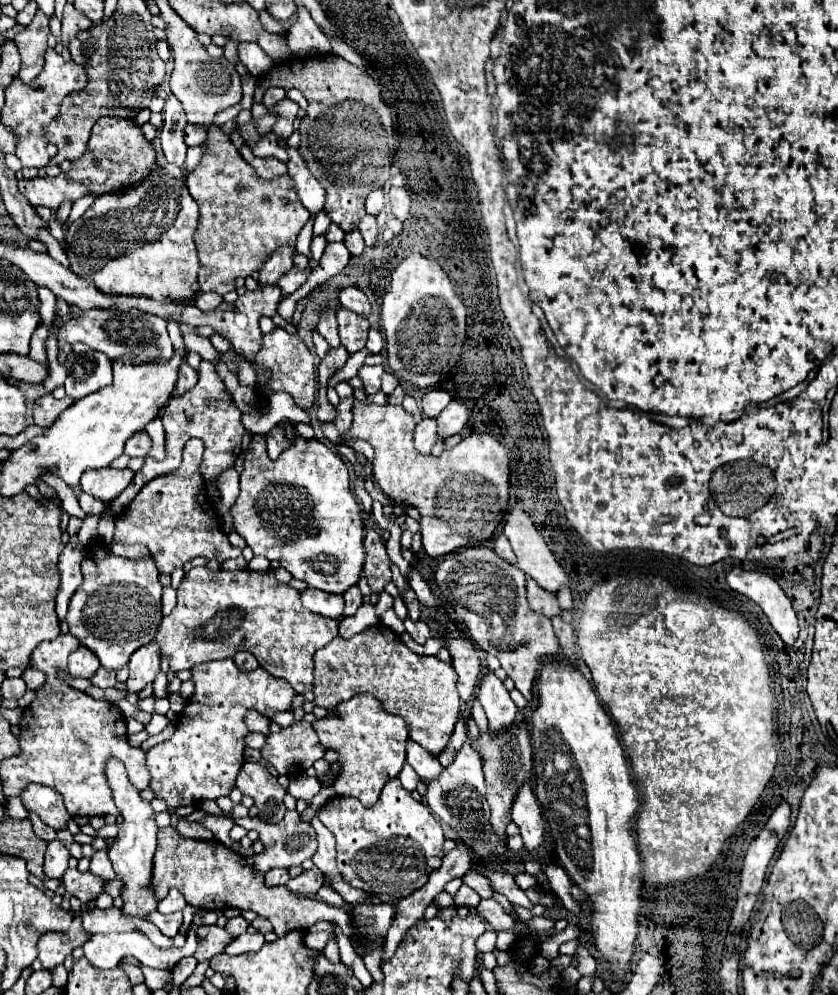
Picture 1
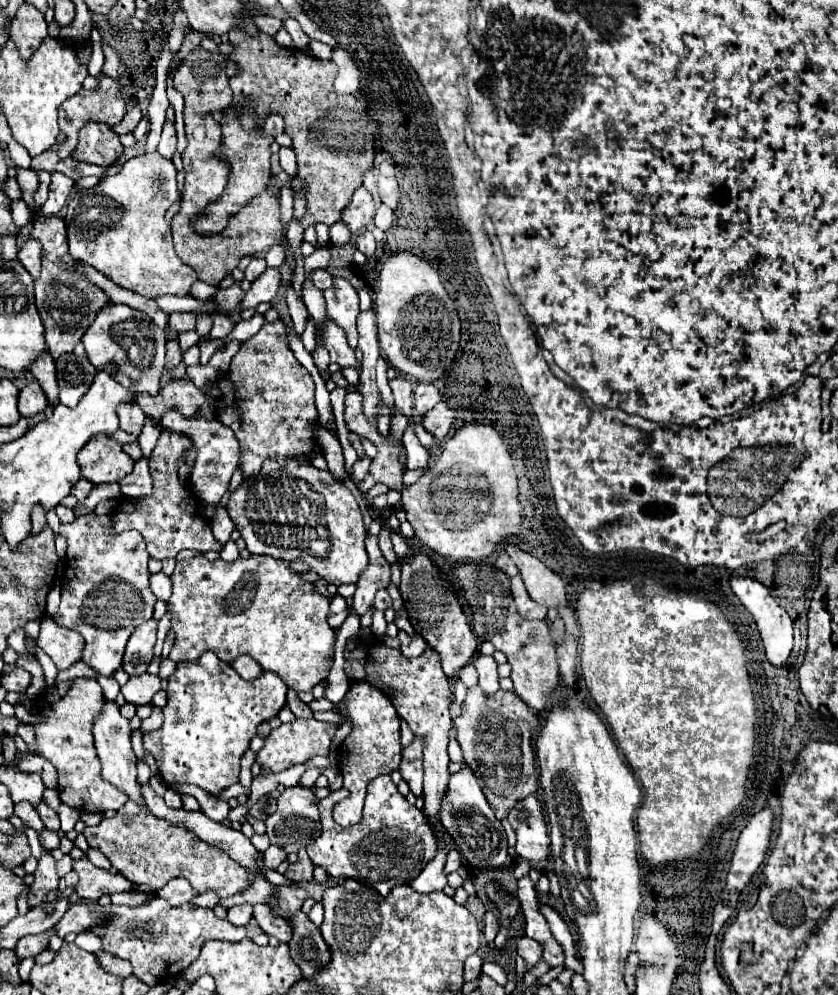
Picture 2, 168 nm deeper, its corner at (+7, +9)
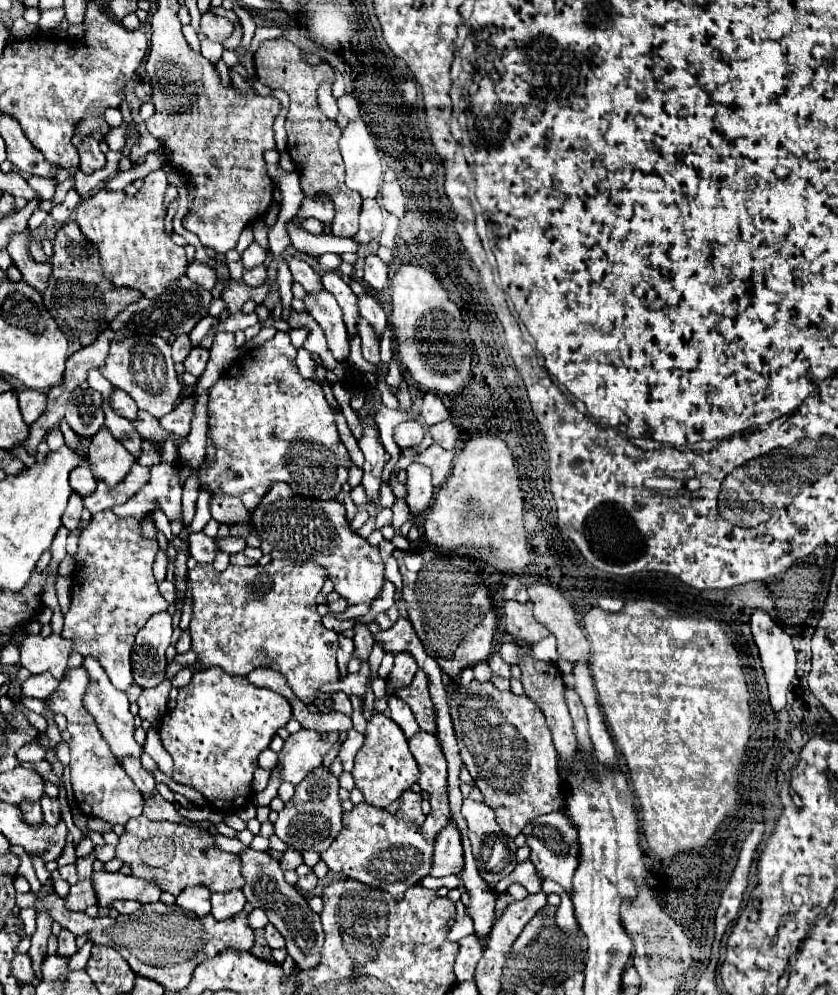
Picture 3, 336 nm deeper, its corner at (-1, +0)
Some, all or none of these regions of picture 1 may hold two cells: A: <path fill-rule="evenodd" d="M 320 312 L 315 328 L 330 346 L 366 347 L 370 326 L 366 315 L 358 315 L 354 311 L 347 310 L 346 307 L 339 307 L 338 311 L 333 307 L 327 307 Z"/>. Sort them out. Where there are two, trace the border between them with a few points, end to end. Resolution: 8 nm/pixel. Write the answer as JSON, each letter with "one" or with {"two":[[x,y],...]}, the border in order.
{"A":{"two":[[336,311],[335,318],[340,345]]}}

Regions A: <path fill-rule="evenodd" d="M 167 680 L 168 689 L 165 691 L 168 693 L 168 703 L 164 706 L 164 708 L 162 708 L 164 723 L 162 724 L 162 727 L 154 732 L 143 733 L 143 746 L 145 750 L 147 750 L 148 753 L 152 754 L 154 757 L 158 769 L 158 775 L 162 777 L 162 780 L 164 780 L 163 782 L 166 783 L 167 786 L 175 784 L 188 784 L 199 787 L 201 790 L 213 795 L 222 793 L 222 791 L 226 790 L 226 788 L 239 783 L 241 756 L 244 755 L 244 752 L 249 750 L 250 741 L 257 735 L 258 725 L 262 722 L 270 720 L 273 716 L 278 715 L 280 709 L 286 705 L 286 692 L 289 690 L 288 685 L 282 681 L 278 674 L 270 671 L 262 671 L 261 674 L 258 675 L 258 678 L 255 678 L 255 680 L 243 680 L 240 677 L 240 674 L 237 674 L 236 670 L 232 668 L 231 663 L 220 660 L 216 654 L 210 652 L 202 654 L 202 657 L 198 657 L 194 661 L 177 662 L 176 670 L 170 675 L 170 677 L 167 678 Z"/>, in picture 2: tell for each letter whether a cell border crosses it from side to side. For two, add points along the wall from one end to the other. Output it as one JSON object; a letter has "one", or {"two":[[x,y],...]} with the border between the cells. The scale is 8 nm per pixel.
{"A":"one"}

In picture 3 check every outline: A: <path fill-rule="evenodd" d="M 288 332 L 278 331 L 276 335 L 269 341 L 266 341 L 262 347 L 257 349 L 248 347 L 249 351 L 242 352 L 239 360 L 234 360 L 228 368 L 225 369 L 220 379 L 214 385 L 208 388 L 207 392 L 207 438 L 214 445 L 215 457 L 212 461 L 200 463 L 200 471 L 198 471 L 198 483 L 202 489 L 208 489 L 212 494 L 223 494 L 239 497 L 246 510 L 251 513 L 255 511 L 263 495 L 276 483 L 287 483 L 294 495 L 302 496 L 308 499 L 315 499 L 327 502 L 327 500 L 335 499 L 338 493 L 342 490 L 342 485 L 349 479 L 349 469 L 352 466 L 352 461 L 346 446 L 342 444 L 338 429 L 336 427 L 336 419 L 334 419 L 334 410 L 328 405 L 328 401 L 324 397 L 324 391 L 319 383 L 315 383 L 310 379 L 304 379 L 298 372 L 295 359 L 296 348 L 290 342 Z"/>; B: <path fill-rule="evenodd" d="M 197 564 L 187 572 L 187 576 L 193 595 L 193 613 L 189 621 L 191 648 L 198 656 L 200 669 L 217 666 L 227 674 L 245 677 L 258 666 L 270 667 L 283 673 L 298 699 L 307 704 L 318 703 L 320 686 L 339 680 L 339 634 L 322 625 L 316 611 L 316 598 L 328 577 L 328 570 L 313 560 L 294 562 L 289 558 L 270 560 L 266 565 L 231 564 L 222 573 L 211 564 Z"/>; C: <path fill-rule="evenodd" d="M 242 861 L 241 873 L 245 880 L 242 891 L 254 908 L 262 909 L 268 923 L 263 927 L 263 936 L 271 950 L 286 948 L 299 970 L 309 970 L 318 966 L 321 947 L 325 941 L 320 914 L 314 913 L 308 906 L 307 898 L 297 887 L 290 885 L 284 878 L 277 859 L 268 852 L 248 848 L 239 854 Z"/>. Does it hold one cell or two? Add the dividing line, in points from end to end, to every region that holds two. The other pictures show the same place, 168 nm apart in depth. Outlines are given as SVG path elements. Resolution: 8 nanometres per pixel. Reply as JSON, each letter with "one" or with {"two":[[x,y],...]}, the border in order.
{"A":"one","B":"one","C":{"two":[[268,922],[283,936],[285,947]]}}

